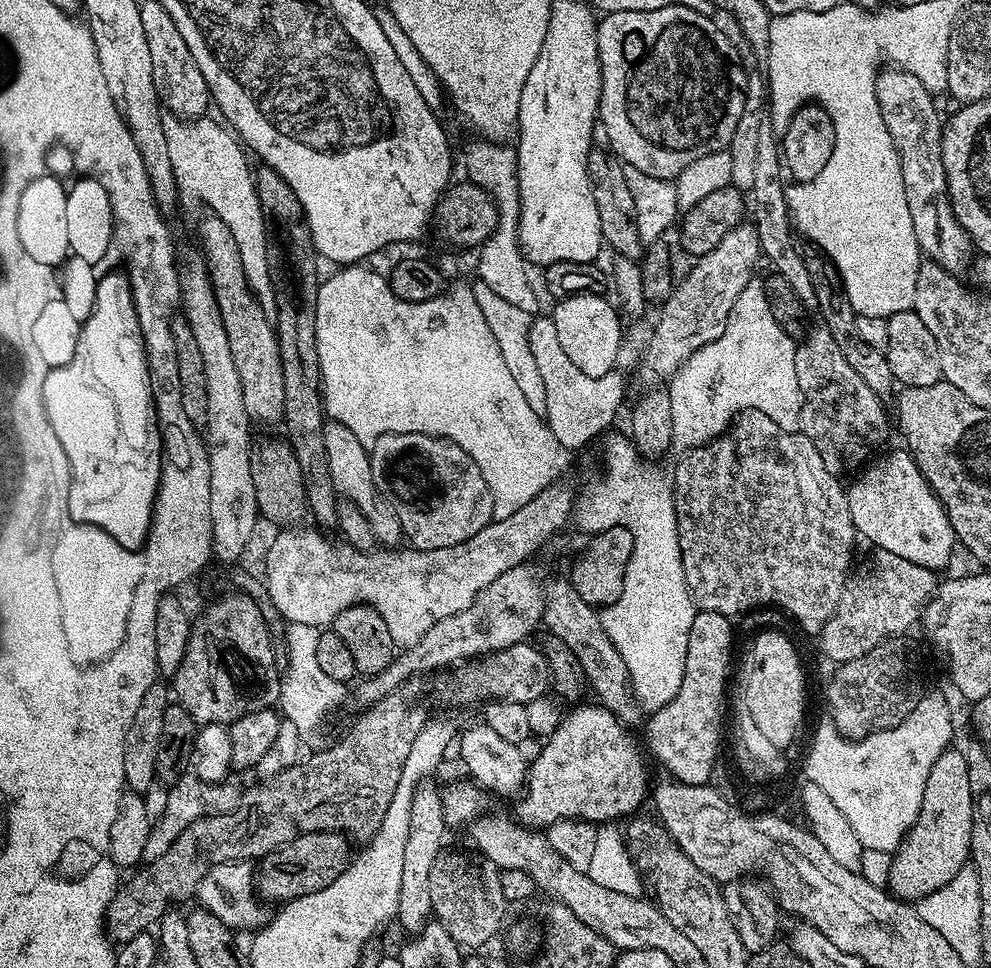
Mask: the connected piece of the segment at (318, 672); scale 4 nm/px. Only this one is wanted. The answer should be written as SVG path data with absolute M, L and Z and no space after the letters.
M292 626L287 629L288 632L288 672L283 677L280 685L280 699L278 701L279 711L282 713L284 720L294 722L298 726L301 737L308 738L311 732L316 732L324 724L324 719L339 706L344 700L345 685L326 676L325 671L321 669L317 661L318 640L321 633L319 628L301 628Z

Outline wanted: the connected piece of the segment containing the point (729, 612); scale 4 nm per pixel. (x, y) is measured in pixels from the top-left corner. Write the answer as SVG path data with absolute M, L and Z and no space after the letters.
M751 408L748 412L741 412L735 420L732 421L732 427L724 433L718 440L712 441L711 444L703 444L701 448L690 448L683 453L684 456L676 464L676 476L674 475L674 495L676 498L676 521L678 522L678 546L680 547L680 553L682 554L682 570L684 571L684 581L688 587L688 592L692 596L692 602L696 605L697 609L701 612L713 612L714 614L722 614L729 618L737 618L743 612L748 612L751 608L756 608L759 604L773 604L776 608L781 608L784 612L789 612L806 631L812 632L812 634L819 634L821 630L826 626L826 622L829 618L836 613L836 607L838 602L842 598L842 592L844 590L844 583L848 581L850 575L850 569L852 564L852 547L855 546L856 540L858 541L858 533L854 522L850 518L850 510L848 509L848 494L845 485L840 485L841 482L838 476L834 473L830 473L826 470L825 463L822 462L822 457L818 454L818 451L814 450L814 444L810 442L810 439L803 435L801 431L791 432L790 430L782 430L782 426L778 426L778 422L772 421L766 414L762 414L758 410Z

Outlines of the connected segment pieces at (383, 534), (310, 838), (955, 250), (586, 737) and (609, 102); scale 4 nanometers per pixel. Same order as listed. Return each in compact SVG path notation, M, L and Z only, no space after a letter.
M335 422L325 423L326 462L330 466L330 478L341 501L353 504L369 522L374 532L377 545L396 546L405 539L402 526L398 522L398 514L385 502L383 496L374 486L372 473L372 457L369 449L346 427Z
M302 832L293 835L275 852L259 861L260 868L258 864L254 872L257 893L268 902L287 902L318 890L326 890L326 886L330 886L330 882L334 882L338 874L348 868L348 844L349 837L343 832Z
M888 66L877 75L876 97L878 110L882 114L882 122L886 122L886 130L894 142L894 150L898 150L898 158L902 166L902 186L906 190L906 206L910 206L910 222L914 222L914 238L918 238L921 253L931 263L941 264L948 272L963 273L963 268L972 260L974 245L968 231L960 225L952 209L946 170L944 169L944 124L940 112L936 109L933 93L929 92L914 74L895 66Z
M581 703L568 712L565 711L559 726L543 741L544 749L536 757L531 757L526 787L519 797L520 805L515 812L519 823L525 828L544 830L559 820L616 822L619 816L631 817L631 812L646 800L649 791L648 772L644 769L644 760L640 757L635 742L624 733L627 732L625 725L614 718L610 710L600 707L599 703L588 703Z
M675 4L653 12L610 12L597 23L602 74L598 120L608 135L607 147L625 165L637 167L651 178L672 182L690 162L727 149L734 126L738 126L738 118L742 118L748 72L740 65L740 56L731 38L716 22L713 17Z

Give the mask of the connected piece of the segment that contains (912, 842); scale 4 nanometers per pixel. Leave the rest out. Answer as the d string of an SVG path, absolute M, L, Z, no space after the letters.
M949 748L934 762L927 778L919 816L893 853L886 885L892 895L905 902L917 902L946 886L969 861L972 822L969 767L961 749Z

